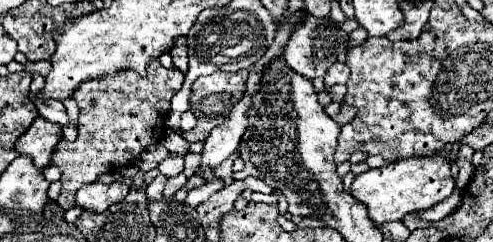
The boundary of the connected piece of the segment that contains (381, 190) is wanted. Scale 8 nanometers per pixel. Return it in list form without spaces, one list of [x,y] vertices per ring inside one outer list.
[[[429,156],[429,158],[405,158],[397,160],[383,168],[371,168],[359,176],[355,176],[351,184],[351,196],[365,204],[369,210],[369,218],[375,222],[375,226],[381,226],[385,222],[401,220],[409,212],[427,210],[447,196],[451,196],[455,188],[455,182],[451,178],[449,162],[443,156]]]

